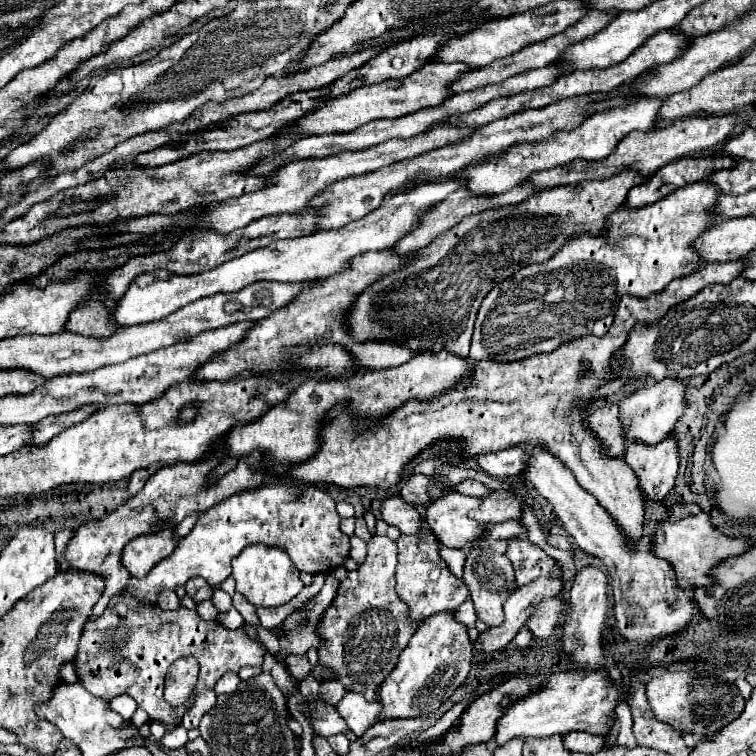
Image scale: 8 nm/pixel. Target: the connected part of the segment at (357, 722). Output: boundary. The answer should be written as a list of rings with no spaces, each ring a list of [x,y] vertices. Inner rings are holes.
[[[346,693],[338,705],[338,713],[342,713],[342,719],[346,721],[348,729],[352,729],[358,737],[364,735],[366,729],[370,729],[378,721],[378,713],[382,705],[370,703],[362,697],[362,693]]]

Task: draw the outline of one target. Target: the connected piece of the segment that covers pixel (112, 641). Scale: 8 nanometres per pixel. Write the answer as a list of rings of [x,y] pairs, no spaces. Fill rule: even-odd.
[[[128,593],[114,595],[110,605],[116,607],[108,607],[100,617],[86,621],[78,653],[74,657],[74,671],[90,693],[104,699],[126,693],[150,715],[150,719],[158,715],[154,721],[160,721],[162,725],[178,725],[184,709],[192,705],[190,699],[184,707],[172,707],[164,699],[164,675],[178,657],[192,655],[198,659],[198,691],[214,689],[216,681],[228,671],[238,673],[246,665],[262,665],[264,647],[252,641],[244,627],[232,631],[218,621],[200,619],[198,613],[190,609],[160,611],[156,605],[142,607],[142,601]]]

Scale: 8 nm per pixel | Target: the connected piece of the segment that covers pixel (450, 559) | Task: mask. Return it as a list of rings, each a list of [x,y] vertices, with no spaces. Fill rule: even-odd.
[[[442,546],[440,557],[447,564],[448,568],[457,578],[462,578],[466,553],[462,549],[453,549]]]

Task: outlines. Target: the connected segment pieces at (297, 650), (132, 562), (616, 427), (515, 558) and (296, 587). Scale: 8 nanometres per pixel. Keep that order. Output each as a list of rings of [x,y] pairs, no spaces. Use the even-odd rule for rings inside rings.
[[[328,575],[322,591],[310,603],[306,603],[302,609],[288,615],[286,621],[282,623],[282,627],[278,627],[274,631],[282,645],[282,657],[288,657],[288,653],[306,655],[306,651],[310,647],[322,645],[322,641],[316,633],[316,627],[320,623],[318,617],[322,617],[322,613],[330,607],[330,601],[334,599],[338,585],[340,585],[340,581],[334,575]]]
[[[168,527],[156,535],[136,537],[126,545],[122,551],[122,565],[130,571],[132,577],[146,577],[146,573],[150,573],[158,561],[166,559],[174,551],[176,541],[172,533],[174,529]]]
[[[606,405],[602,409],[588,413],[586,425],[602,443],[602,451],[606,455],[614,455],[614,457],[624,455],[626,439],[624,439],[622,423],[618,419],[618,405]]]
[[[510,539],[506,557],[512,561],[518,585],[526,585],[538,577],[562,573],[560,565],[528,539]]]
[[[250,545],[232,561],[232,577],[236,579],[236,591],[242,593],[254,607],[280,607],[294,599],[302,591],[300,571],[292,565],[290,557],[282,549],[264,545]]]

